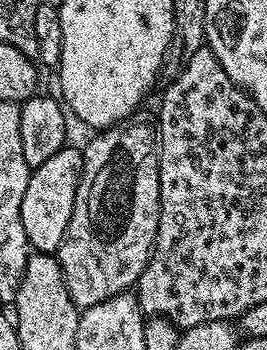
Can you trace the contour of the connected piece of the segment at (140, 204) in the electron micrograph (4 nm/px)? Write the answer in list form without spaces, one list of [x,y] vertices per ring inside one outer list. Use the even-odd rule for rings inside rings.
[[[127,119],[119,124],[112,125],[93,134],[87,145],[82,149],[82,178],[76,191],[76,203],[72,207],[72,219],[68,223],[68,231],[60,243],[56,254],[62,274],[68,287],[68,295],[72,295],[74,304],[79,310],[92,307],[96,303],[104,303],[104,299],[115,297],[117,293],[125,293],[131,287],[137,286],[140,275],[146,270],[146,264],[150,261],[150,256],[154,253],[154,240],[160,227],[160,171],[158,170],[158,135],[153,124],[139,119]]]

